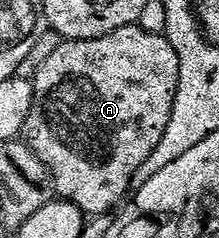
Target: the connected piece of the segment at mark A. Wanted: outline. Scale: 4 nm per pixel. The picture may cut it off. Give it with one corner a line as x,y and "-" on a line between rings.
135,23
113,29
101,37
63,39
59,42
57,49
53,49
52,55
42,63
41,69
37,69
34,79
31,80
33,105
29,109
29,117
25,117
25,125
21,132
27,146
31,147
33,153
37,153
39,160
46,165
50,182
53,184
54,194
65,200
66,203
71,203
87,217
110,212
114,208
114,203
123,194
125,194
124,196
128,194
131,178
133,173
137,173
137,167
141,165
141,161
145,161
145,157
149,157
149,153
153,153
153,149
157,149
157,141
161,141
161,133
165,133
165,125
169,125
169,113
173,109
173,97
177,93
178,80
179,58
173,45
169,45
166,35
149,33

